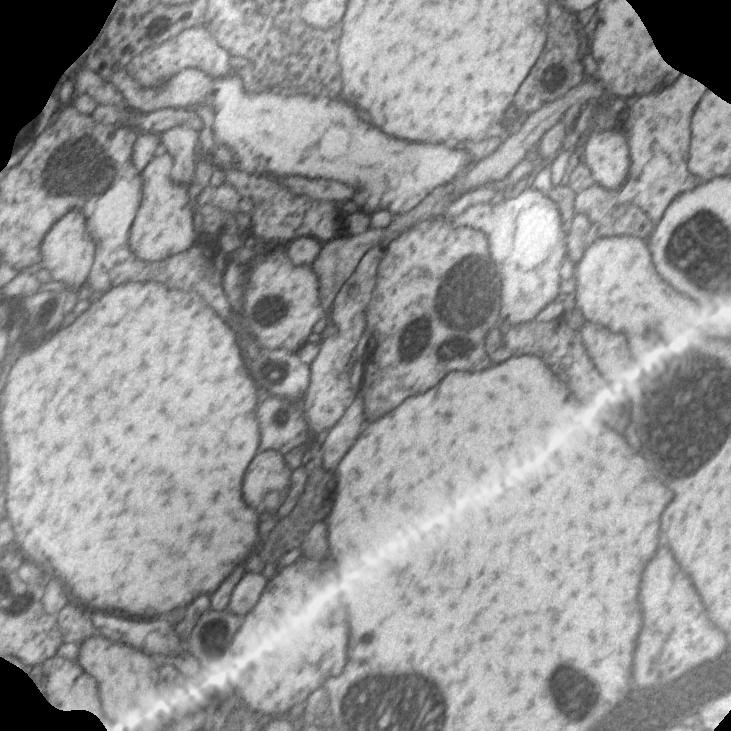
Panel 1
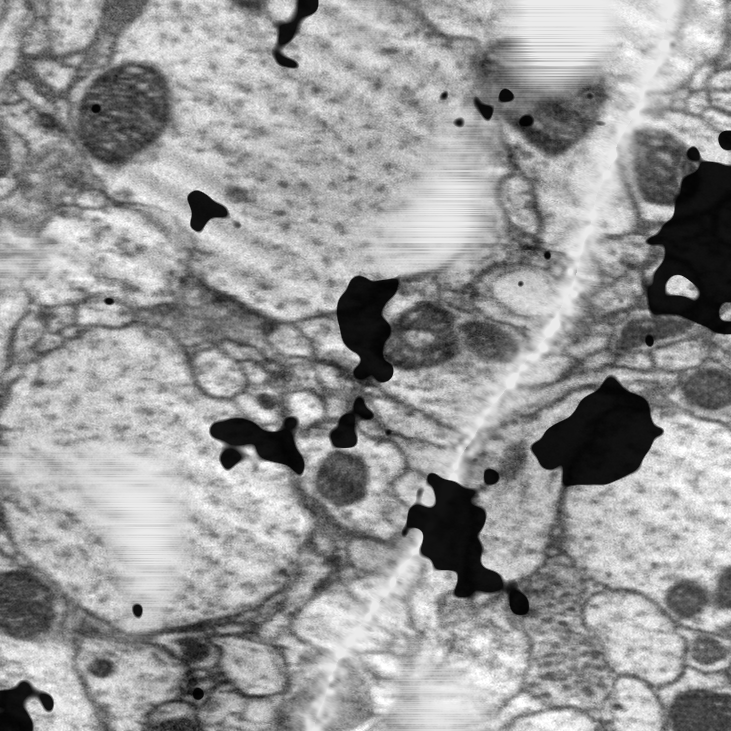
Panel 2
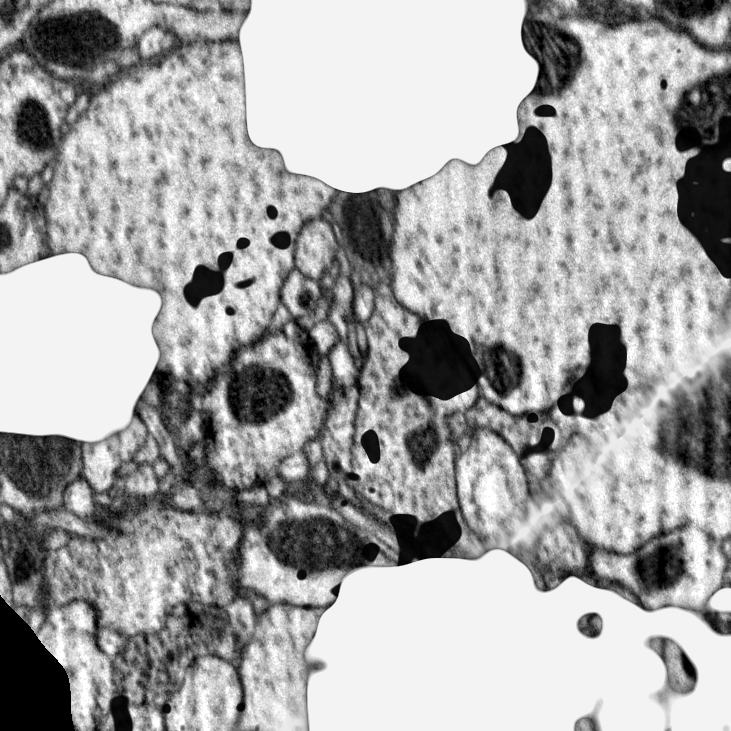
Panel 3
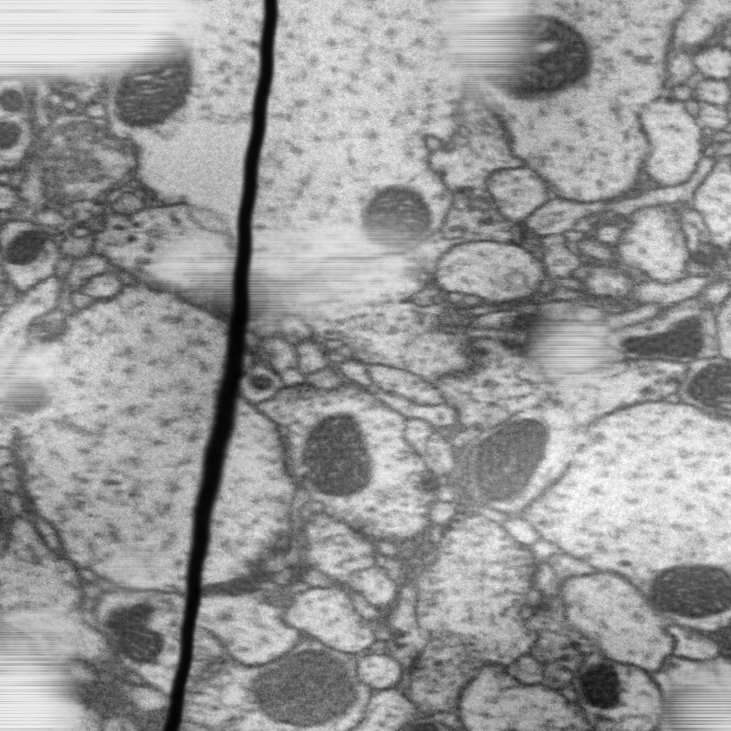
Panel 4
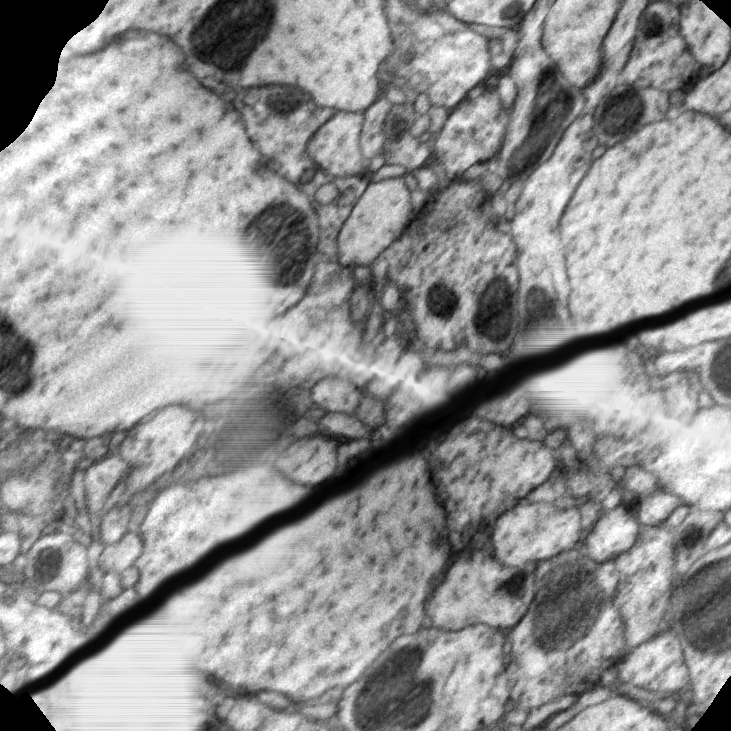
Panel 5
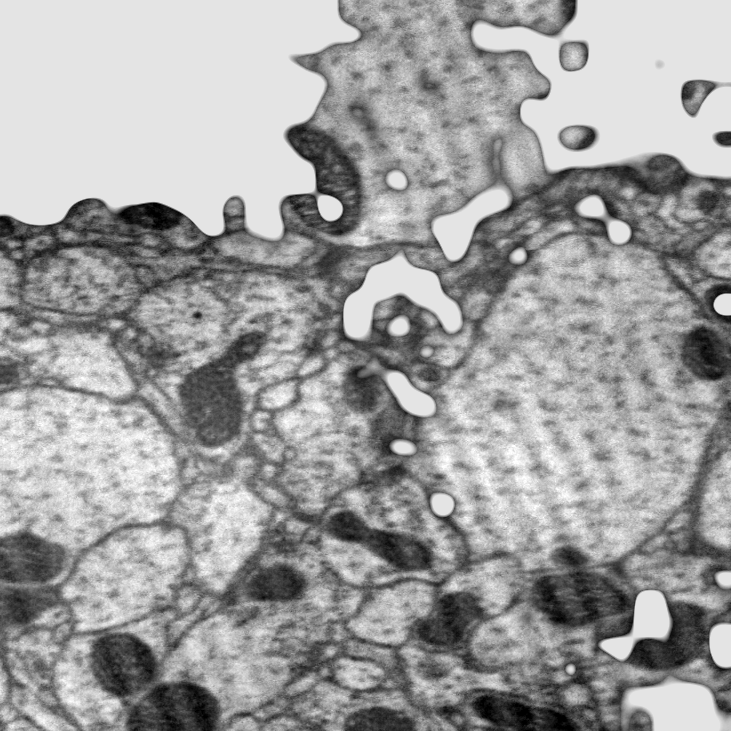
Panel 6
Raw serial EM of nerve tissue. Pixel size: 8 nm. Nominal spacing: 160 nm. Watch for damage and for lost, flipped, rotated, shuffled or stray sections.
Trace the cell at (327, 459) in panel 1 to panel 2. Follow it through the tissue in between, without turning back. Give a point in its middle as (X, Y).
(287, 340)

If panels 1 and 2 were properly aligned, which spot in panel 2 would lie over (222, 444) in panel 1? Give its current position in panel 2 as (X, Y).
(202, 435)

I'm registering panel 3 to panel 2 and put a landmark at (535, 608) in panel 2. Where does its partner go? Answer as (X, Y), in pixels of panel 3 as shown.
(183, 616)

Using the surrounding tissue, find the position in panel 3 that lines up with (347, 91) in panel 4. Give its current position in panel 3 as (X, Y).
(610, 270)

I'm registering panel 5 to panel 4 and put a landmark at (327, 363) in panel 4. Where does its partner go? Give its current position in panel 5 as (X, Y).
(379, 410)

